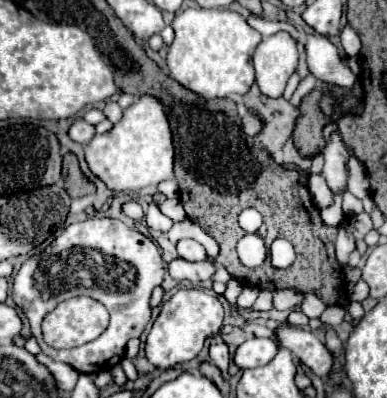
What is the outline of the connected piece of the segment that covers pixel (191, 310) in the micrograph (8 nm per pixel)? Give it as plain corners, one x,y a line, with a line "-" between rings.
183,288
163,304
161,314
153,322
153,328
145,340
145,356
159,370
189,362
201,352
205,338
217,334
221,326
223,304
217,300
215,292
205,288

